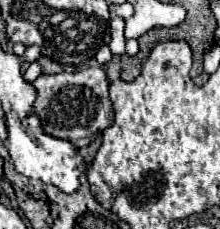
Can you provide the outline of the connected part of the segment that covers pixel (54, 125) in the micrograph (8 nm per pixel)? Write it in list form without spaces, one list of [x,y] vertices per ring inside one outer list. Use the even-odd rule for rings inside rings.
[[[100,66],[80,68],[76,72],[40,74],[34,80],[34,88],[38,88],[38,100],[34,108],[38,108],[38,116],[42,116],[42,126],[46,132],[62,140],[70,140],[76,148],[88,146],[114,124],[114,110],[108,96],[108,78]]]

